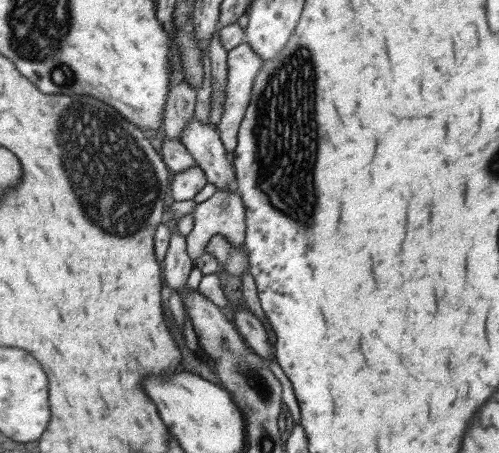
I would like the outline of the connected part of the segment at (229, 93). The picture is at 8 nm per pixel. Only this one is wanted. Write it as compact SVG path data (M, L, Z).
M244 41L227 52L225 100L223 100L223 112L221 112L221 118L219 118L215 130L218 132L219 139L225 150L225 156L227 156L227 161L229 161L229 163L232 163L233 152L236 147L239 122L243 114L246 113L252 88L251 85L253 85L253 79L257 71L259 71L261 64L261 57L259 57L257 53L253 53L253 49Z

